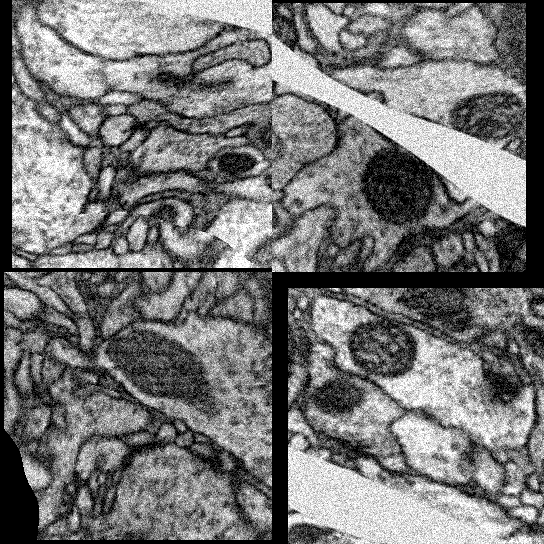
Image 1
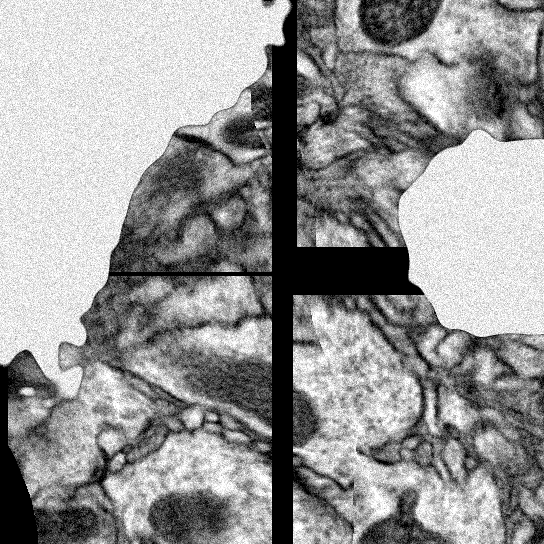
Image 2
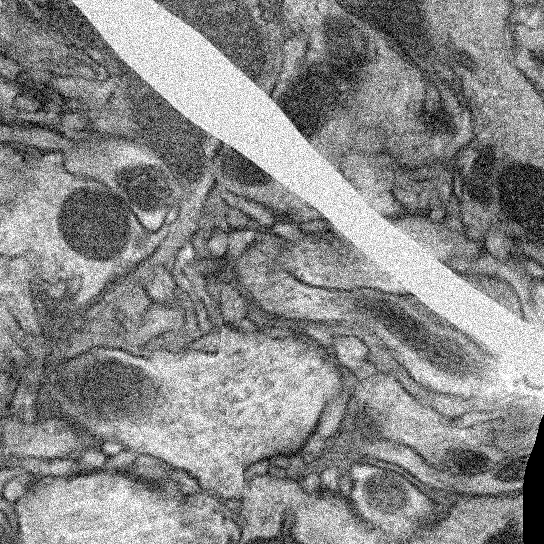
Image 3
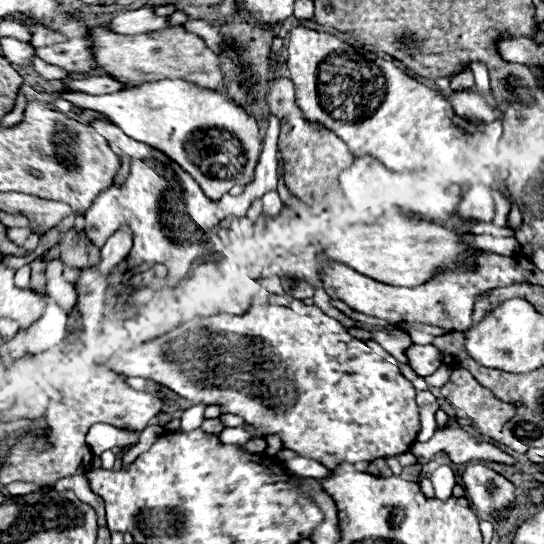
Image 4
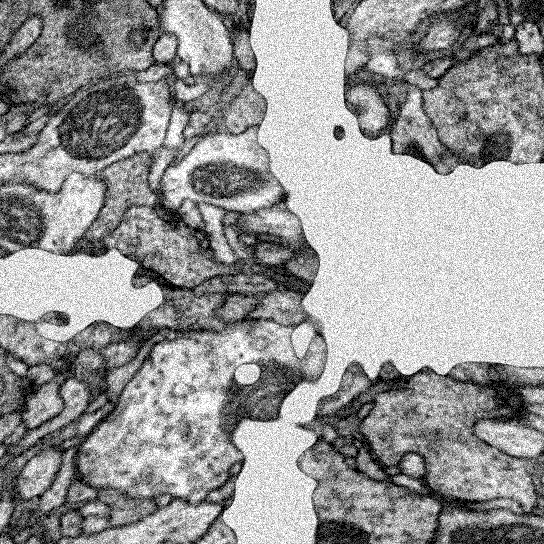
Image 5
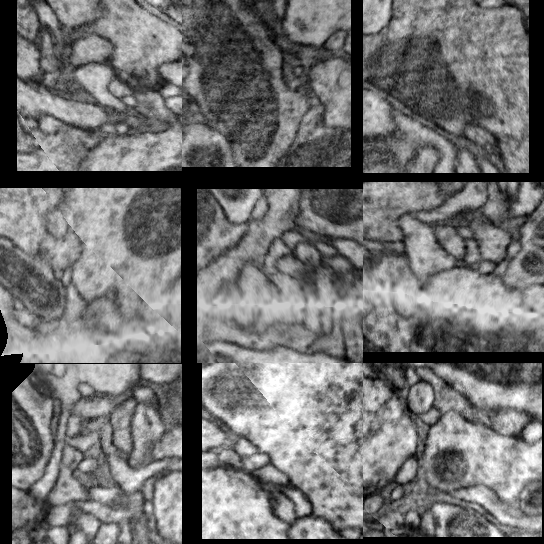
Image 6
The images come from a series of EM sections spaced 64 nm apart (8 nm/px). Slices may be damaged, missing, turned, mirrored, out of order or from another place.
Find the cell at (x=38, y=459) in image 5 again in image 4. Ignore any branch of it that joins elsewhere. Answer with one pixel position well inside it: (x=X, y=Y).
(x=461, y=447)

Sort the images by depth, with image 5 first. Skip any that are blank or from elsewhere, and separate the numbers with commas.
5, 2, 4, 1, 3, 6

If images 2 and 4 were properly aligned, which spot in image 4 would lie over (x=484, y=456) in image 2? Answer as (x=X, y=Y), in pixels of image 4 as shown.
(x=473, y=488)

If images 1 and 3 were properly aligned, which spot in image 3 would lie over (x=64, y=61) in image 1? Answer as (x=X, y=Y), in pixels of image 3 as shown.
(x=300, y=295)

